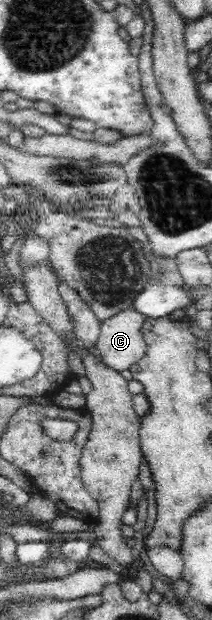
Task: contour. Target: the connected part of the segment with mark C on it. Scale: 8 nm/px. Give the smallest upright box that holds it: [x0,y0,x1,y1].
[96,309,147,373]

